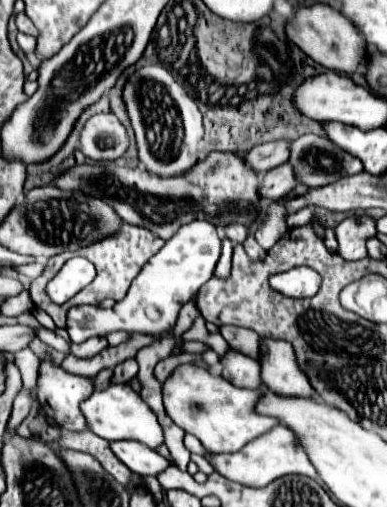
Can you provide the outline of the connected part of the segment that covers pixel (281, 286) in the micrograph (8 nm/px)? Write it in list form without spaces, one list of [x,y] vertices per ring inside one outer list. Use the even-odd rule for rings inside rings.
[[[306,266],[294,268],[290,272],[280,272],[270,276],[270,286],[290,298],[308,298],[314,296],[320,288],[320,276]]]

